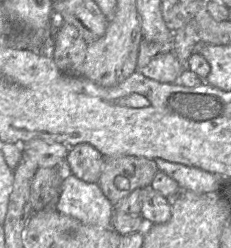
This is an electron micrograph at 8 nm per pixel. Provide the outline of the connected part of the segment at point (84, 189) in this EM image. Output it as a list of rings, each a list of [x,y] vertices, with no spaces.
[[[69,172],[64,173],[55,208],[84,224],[105,229],[111,228],[115,209],[98,183],[84,182]]]

